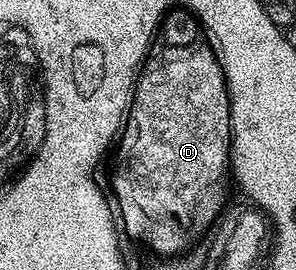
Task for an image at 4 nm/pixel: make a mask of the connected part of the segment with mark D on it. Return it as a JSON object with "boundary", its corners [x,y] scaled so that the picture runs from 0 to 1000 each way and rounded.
{"boundary":[[[568,89],[554,104],[541,163],[514,193],[527,222],[500,237],[514,267],[486,281],[486,311],[453,315],[446,381],[385,548],[392,611],[378,622],[372,726],[399,774],[402,826],[446,874],[473,874],[514,919],[541,919],[541,933],[622,919],[730,800],[730,770],[750,752],[757,619],[777,604],[784,559],[784,444],[757,263],[703,163],[716,163],[713,126],[689,148],[676,104],[649,104],[649,89]]]}

